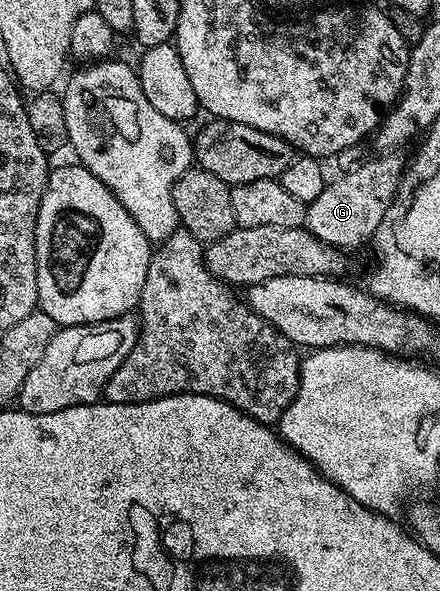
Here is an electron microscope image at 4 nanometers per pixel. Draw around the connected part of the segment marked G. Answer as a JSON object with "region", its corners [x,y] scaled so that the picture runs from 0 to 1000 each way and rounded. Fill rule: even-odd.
{"region":[[[905,254],[855,261],[855,269],[784,291],[773,303],[755,301],[730,320],[720,340],[698,345],[695,389],[764,421],[841,413],[866,381],[866,367],[875,367],[882,343],[907,325],[907,310],[916,305],[920,269],[907,261]]]}

